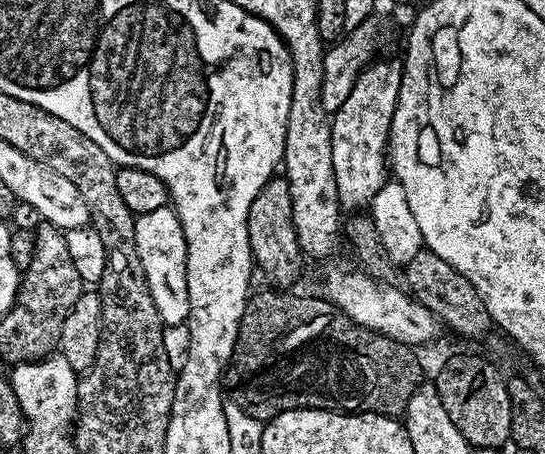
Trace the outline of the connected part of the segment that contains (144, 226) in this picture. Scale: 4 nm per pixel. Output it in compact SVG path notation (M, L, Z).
M166 206L136 216L134 241L138 245L138 261L142 261L142 273L146 273L150 297L154 297L154 309L158 309L161 323L165 327L187 324L190 309L190 297L186 289L188 250L184 230L175 210Z

